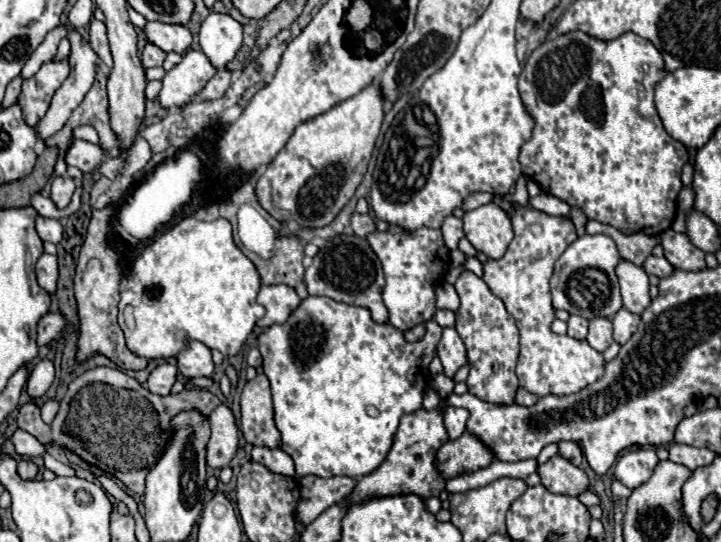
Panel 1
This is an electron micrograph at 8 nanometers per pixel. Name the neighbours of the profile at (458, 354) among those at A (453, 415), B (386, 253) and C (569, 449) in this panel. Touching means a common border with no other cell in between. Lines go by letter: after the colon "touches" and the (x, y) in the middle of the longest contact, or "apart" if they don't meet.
A: apart
B: apart
C: apart

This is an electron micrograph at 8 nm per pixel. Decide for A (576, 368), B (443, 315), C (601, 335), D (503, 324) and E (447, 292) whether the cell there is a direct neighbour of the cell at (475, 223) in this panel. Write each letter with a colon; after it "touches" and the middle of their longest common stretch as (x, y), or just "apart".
A: touches (509, 243)
B: apart
C: apart
D: apart
E: apart

